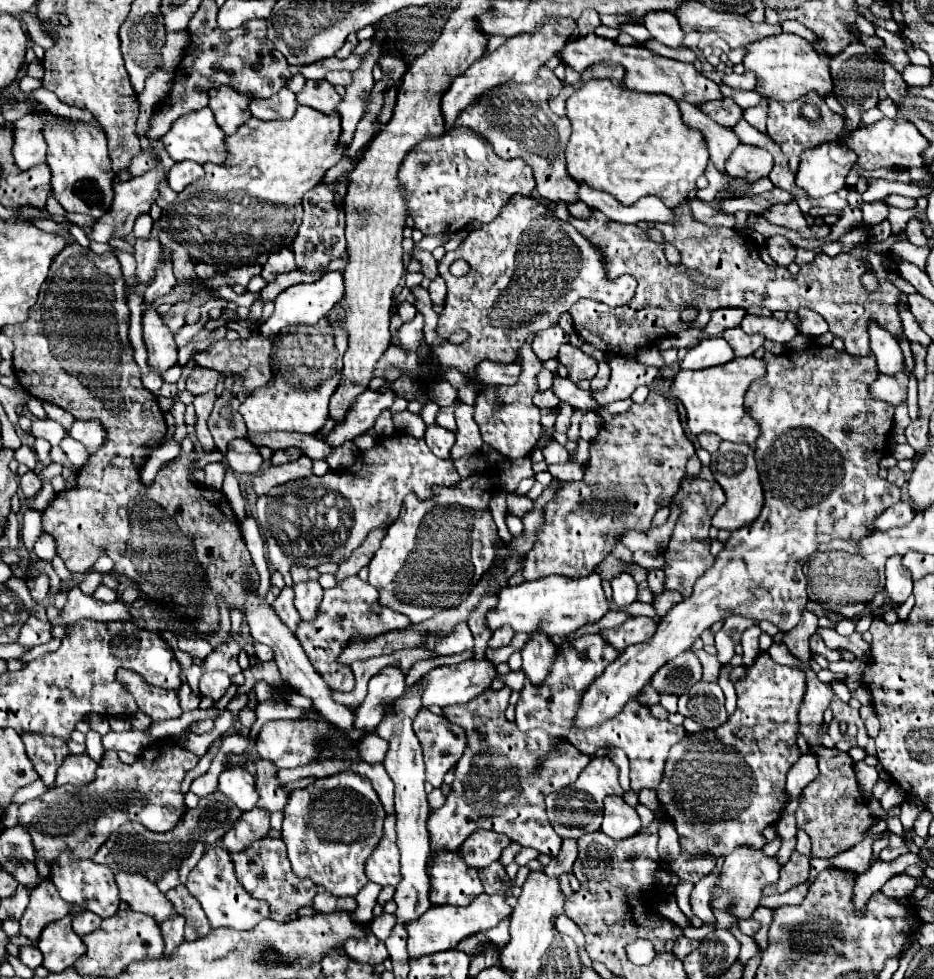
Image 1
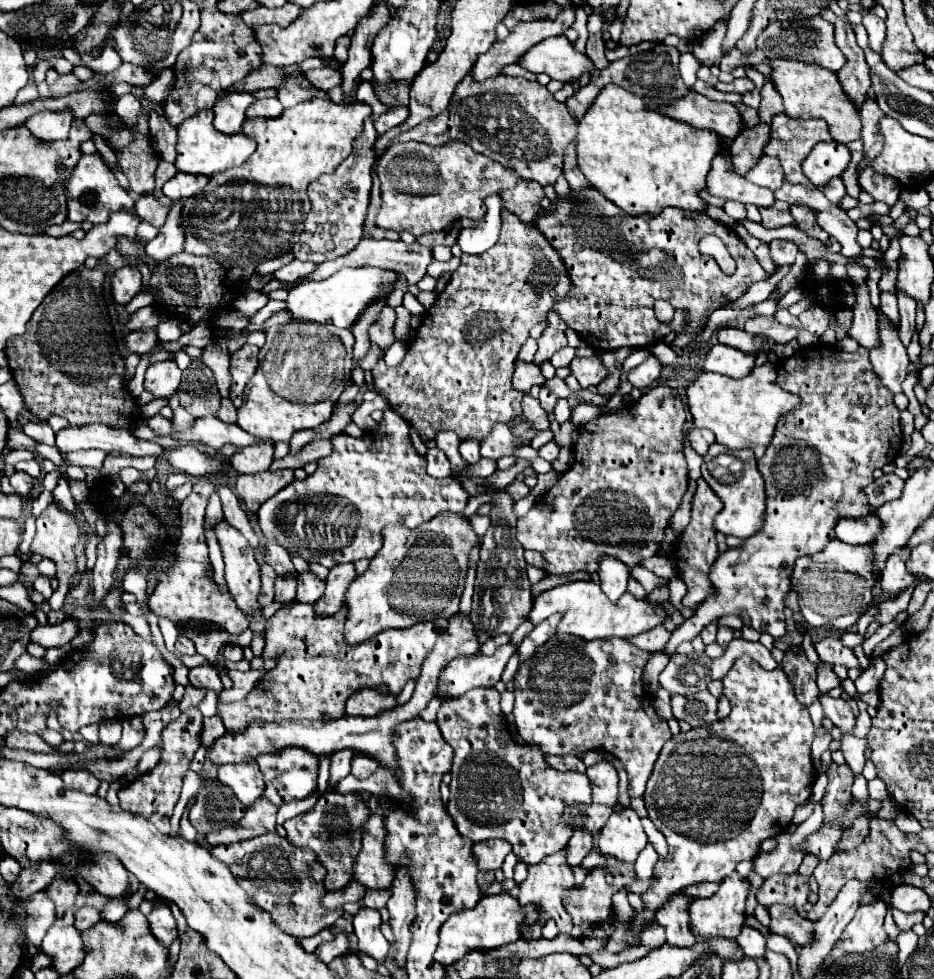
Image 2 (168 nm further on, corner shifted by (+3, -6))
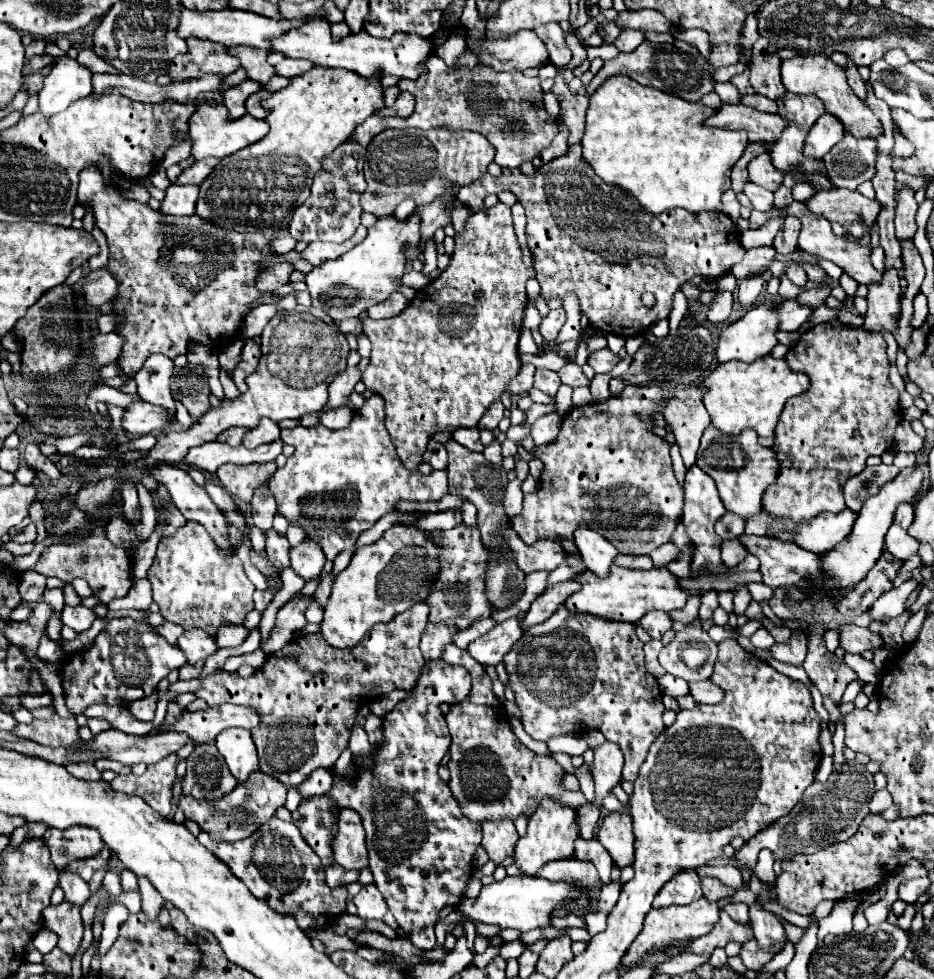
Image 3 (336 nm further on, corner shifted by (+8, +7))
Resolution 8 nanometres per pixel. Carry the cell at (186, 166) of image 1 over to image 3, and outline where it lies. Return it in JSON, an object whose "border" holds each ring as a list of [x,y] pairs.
{"border":[[[214,158],[196,162],[196,164],[192,164],[190,168],[182,170],[182,174],[178,176],[176,184],[196,184],[196,186],[198,186],[198,184],[204,182],[204,178],[212,172],[212,168],[214,168],[216,164],[218,164],[218,160],[214,160]]]}

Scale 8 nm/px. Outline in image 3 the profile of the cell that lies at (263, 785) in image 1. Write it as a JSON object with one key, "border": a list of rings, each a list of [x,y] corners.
{"border":[[[420,602],[420,604],[412,606],[410,610],[394,616],[390,622],[376,624],[358,646],[344,648],[344,650],[332,648],[322,638],[320,632],[306,634],[304,638],[288,642],[280,652],[270,654],[266,658],[264,666],[258,668],[250,678],[238,678],[236,674],[218,670],[216,674],[202,680],[196,696],[206,700],[208,706],[220,706],[224,702],[234,702],[234,704],[258,708],[258,712],[262,712],[262,724],[260,724],[260,728],[256,728],[252,732],[252,738],[258,748],[260,770],[268,776],[274,776],[288,788],[298,786],[316,768],[334,766],[340,752],[348,746],[356,708],[366,704],[370,698],[374,700],[376,696],[384,696],[396,688],[402,688],[408,692],[414,688],[414,684],[422,672],[422,666],[424,666],[418,644],[420,644],[422,632],[426,630],[428,614],[430,614],[428,604]]]}

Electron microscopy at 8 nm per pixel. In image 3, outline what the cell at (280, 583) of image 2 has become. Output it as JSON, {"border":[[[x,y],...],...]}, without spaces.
{"border":[[[276,530],[266,534],[266,552],[270,564],[274,564],[276,570],[284,570],[290,566],[290,544]]]}

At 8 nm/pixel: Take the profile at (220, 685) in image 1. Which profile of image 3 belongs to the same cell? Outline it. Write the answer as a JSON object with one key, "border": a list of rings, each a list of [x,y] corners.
{"border":[[[186,630],[178,638],[178,648],[186,654],[188,664],[206,660],[218,650],[218,646],[214,644],[214,638],[208,636],[206,632],[198,632],[198,630]]]}

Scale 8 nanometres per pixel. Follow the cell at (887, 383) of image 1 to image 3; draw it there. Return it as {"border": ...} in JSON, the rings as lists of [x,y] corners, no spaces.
{"border":[[[892,268],[884,272],[882,284],[868,286],[868,312],[864,318],[864,328],[868,332],[890,332],[896,334],[900,322],[900,278]]]}

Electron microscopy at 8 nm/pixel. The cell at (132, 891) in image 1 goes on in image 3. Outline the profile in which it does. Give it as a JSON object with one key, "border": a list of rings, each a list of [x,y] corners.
{"border":[[[48,828],[42,840],[58,870],[66,868],[68,862],[92,858],[104,848],[102,838],[94,828],[66,828],[62,832],[58,832],[58,828]]]}

